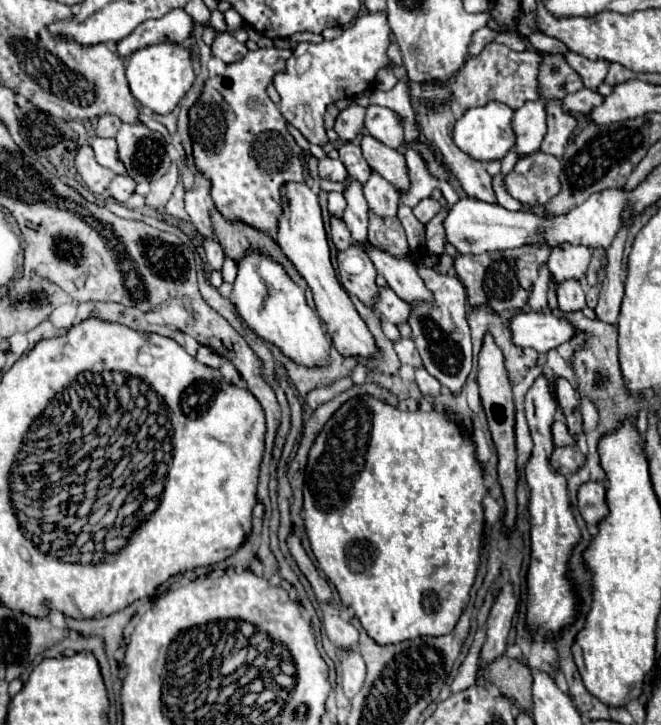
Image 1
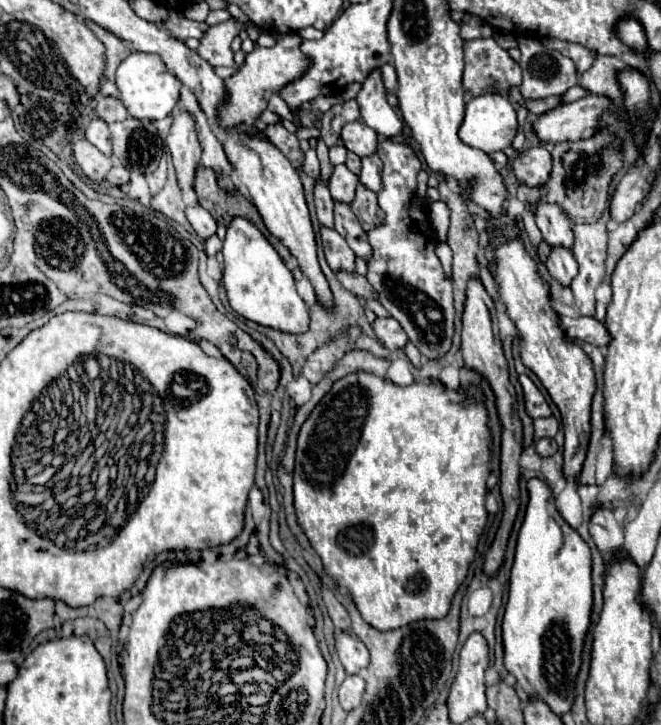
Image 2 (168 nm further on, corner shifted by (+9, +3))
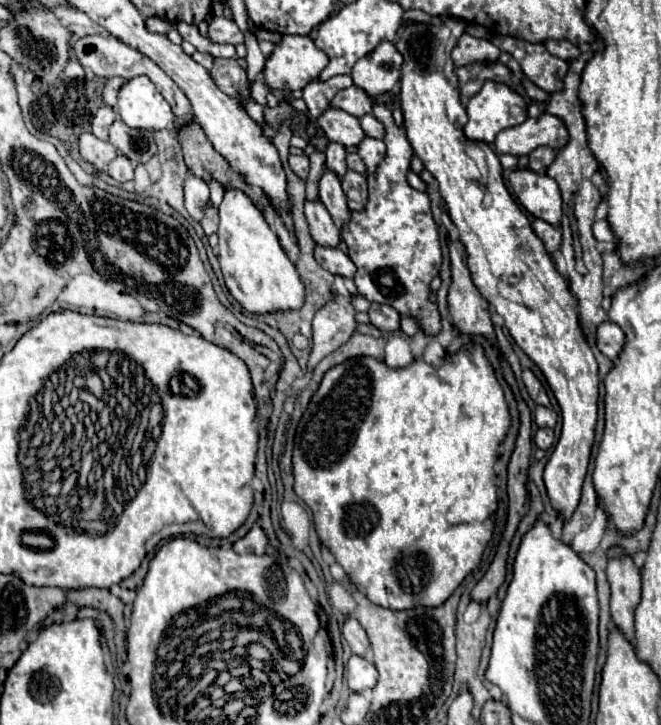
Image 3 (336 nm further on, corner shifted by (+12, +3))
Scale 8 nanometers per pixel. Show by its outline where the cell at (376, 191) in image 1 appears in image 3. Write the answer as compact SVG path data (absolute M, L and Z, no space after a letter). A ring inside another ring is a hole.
M366 137L360 145L358 145L358 155L364 159L366 163L366 173L368 175L374 175L376 169L378 169L378 163L384 159L384 141L378 141L378 139L372 139L372 137Z

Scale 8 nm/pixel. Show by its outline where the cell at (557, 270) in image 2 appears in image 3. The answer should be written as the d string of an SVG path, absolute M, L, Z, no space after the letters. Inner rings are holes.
M536 219L536 221L532 223L532 229L534 229L534 233L542 239L544 247L546 247L546 251L548 251L550 255L552 255L554 251L558 251L558 249L560 249L562 233L560 233L560 229L558 229L558 227L552 227L552 225L548 225L548 223L544 223L544 221Z

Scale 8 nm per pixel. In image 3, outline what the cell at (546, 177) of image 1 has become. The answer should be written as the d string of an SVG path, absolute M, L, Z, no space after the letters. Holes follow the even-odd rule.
M538 147L528 155L528 169L534 173L544 173L546 167L552 165L554 161L554 151L550 147Z

